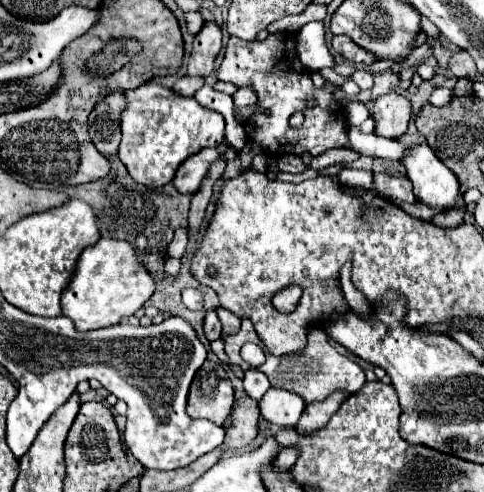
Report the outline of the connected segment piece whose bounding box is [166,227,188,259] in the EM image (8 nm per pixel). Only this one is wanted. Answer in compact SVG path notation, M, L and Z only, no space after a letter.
M184 227L174 233L174 239L170 241L170 245L168 245L168 249L166 249L166 257L176 257L176 259L180 259L180 257L184 255L184 249L186 249L186 241L188 241L188 239L186 239L186 235L182 235L182 233L186 233Z

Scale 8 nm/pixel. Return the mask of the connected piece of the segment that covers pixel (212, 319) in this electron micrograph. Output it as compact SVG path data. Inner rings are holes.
M206 311L206 317L204 317L204 335L208 341L214 341L222 335L222 323L216 315L216 311Z

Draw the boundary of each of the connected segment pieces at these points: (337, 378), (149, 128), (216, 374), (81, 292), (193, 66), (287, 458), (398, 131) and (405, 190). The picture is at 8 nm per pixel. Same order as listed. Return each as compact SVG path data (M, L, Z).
M310 327L306 339L308 339L308 343L302 351L288 353L288 355L272 355L264 345L260 345L262 351L266 353L266 363L260 365L258 369L262 373L266 373L272 387L282 387L282 389L294 391L294 393L302 395L306 399L306 403L324 401L326 397L330 397L336 391L346 391L346 395L354 395L362 389L362 385L366 383L364 371L352 359L338 353L328 343L328 335L322 329Z
M150 81L132 91L126 91L126 109L122 111L122 117L120 117L120 129L122 129L122 141L120 141L118 157L126 165L128 173L136 179L136 183L162 187L172 181L176 169L184 159L188 159L190 155L206 147L218 147L222 143L224 117L208 107L202 107L194 97L182 97L172 89Z
M204 361L194 375L188 393L186 413L192 419L208 419L216 425L224 425L234 405L234 389L222 363Z
M100 239L96 245L86 247L84 253L78 259L76 273L68 285L68 289L62 293L62 313L70 317L78 331L92 331L116 325L124 315L134 315L154 293L154 279L144 267L144 263L138 259L136 249L128 241L120 239Z
M206 19L198 35L188 61L188 75L206 77L214 71L214 59L222 47L222 31L214 19Z
M282 447L280 455L276 459L276 465L280 469L290 469L296 463L296 459L298 459L298 449L296 447Z
M396 93L382 95L374 101L372 107L374 121L376 121L376 135L388 137L388 139L398 139L400 135L406 133L408 121L410 121L410 103Z
M376 173L374 175L374 187L390 197L400 199L400 201L406 201L406 203L416 201L416 197L412 193L412 183L404 177L392 177L392 175L384 175L384 173Z

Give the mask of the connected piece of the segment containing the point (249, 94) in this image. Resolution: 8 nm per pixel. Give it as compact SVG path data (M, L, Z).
M244 87L244 89L238 89L234 95L234 111L242 109L242 107L248 107L248 105L254 105L256 103L256 95L254 91L250 91L250 87Z

